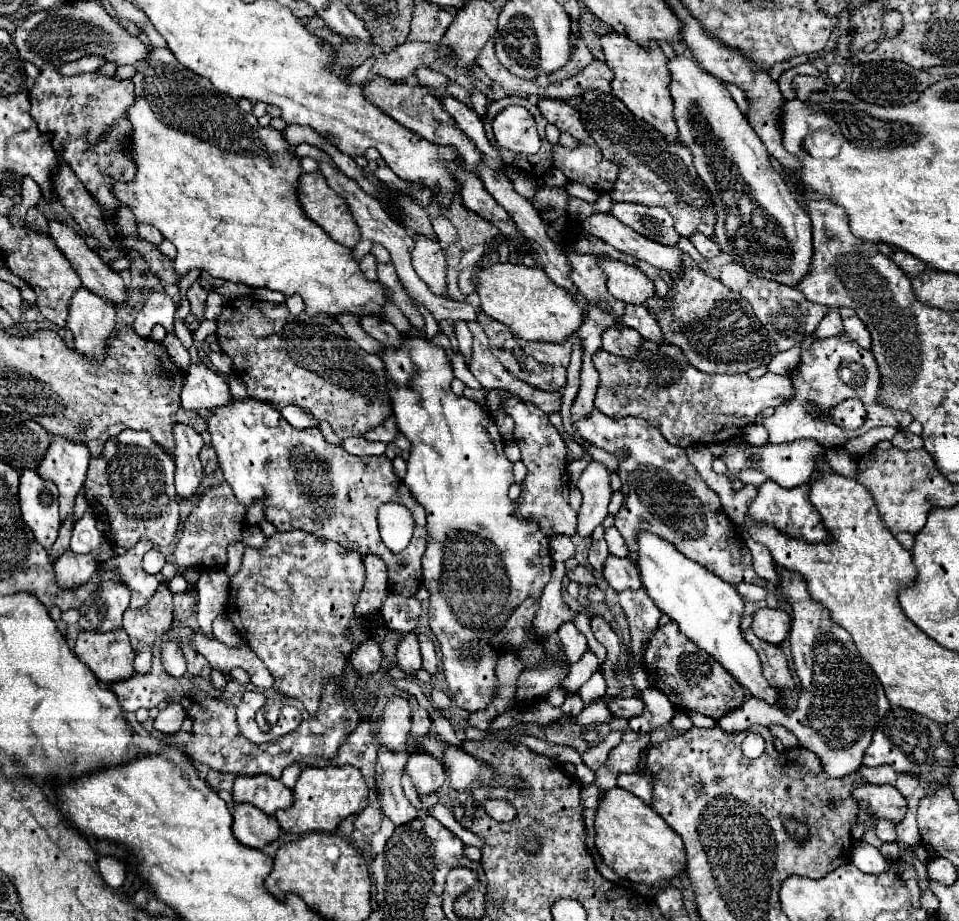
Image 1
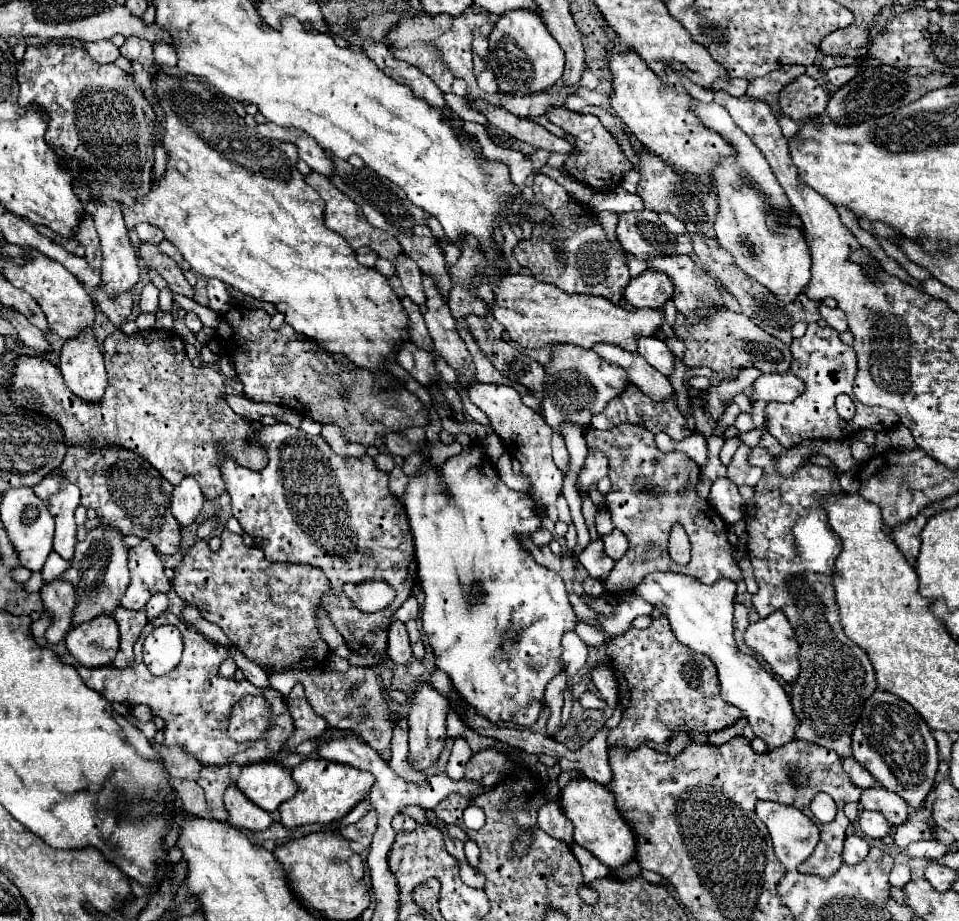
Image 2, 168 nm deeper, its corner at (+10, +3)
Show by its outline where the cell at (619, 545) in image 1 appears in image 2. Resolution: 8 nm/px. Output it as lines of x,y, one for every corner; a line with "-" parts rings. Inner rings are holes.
614,529
614,531
608,533
608,535
602,535
602,541
604,541
606,555
612,557
614,561
618,561
618,559
626,553
626,549
628,549
628,539
626,539
624,533
618,531
618,529

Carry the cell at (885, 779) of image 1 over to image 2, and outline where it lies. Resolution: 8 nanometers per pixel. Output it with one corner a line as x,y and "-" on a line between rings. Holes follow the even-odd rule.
848,757
848,759
842,759
842,767
844,771
850,775
852,783
860,789
868,789
868,787
876,787
876,777
870,775
854,757

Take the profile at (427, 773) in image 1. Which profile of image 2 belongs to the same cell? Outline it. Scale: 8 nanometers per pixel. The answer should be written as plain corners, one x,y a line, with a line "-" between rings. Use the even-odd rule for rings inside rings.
418,685
412,695
412,709
408,713
410,723
410,753
408,753
408,765
416,771
426,771
438,763
438,755
444,749
444,737
446,737
446,711
448,701
444,695
440,695
432,685

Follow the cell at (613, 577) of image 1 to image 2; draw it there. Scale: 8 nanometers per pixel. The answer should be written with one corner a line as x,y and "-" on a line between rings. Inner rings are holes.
590,541
588,547
578,555
580,565
584,565
590,573
590,577
602,579
604,575
608,575
614,567
614,559
608,559
608,555
604,555
604,545
602,541

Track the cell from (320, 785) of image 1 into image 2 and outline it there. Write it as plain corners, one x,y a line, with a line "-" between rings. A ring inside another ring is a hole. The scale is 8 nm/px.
308,759
292,769
292,779
298,783
298,793
278,807
280,823
286,829
296,829
308,823
332,823
342,819
356,803
368,799
374,775
326,759

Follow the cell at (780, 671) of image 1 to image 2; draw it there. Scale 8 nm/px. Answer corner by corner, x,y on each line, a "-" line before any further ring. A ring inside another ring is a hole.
734,603
736,611
734,611
734,639
736,639
736,645
742,653
748,653
752,657
756,657
756,651
750,651
750,647
744,643
744,631
748,627
748,609
742,605
742,603

